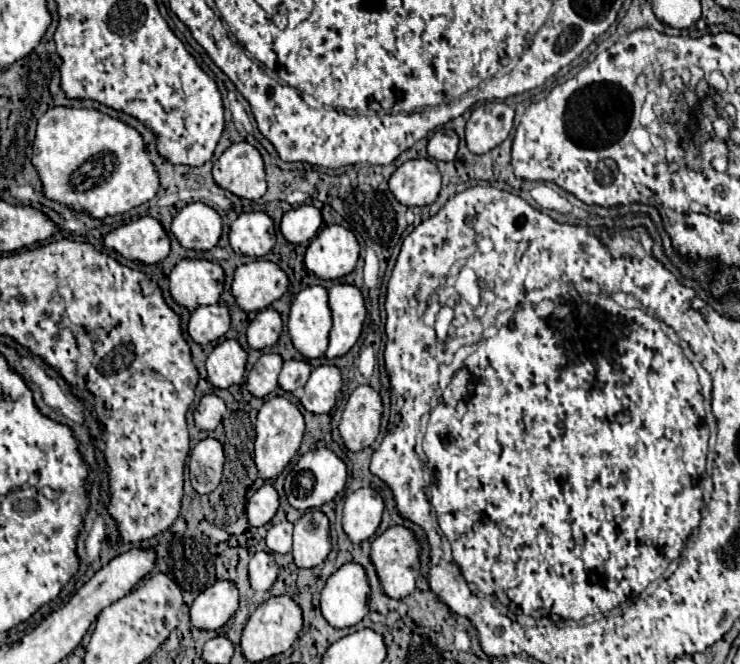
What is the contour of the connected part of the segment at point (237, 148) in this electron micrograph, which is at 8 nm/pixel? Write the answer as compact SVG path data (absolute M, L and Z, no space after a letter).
M247 142L229 146L213 164L213 180L237 198L259 200L265 194L265 168L261 154Z

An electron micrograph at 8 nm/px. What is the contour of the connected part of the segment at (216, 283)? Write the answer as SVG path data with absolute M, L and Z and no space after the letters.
M181 260L169 274L169 294L187 310L211 306L221 296L223 270L215 262Z

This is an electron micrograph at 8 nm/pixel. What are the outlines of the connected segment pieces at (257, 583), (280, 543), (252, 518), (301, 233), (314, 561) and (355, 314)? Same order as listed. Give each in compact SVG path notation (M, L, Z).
M257 552L249 562L249 582L253 590L269 590L277 580L279 566L269 552Z
M291 522L273 524L267 530L267 536L265 536L267 548L273 554L287 554L291 550L291 532L293 532L293 524Z
M265 484L249 498L249 502L247 502L247 520L255 528L265 526L267 522L271 522L277 508L279 508L279 494L275 492L273 486Z
M299 206L283 214L281 234L291 244L303 244L317 234L321 222L321 212L315 206Z
M309 510L295 524L293 532L293 560L297 568L315 568L323 564L331 552L329 520L321 510Z
M335 284L329 290L329 308L333 316L333 326L329 332L325 358L333 360L345 356L357 342L367 310L361 292L351 284Z

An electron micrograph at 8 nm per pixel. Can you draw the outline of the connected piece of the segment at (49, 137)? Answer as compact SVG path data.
M49 108L41 120L37 122L35 144L33 144L33 158L31 158L37 176L43 184L43 194L49 200L63 202L65 206L85 212L95 220L103 220L107 216L117 216L129 212L135 206L145 204L151 200L159 190L159 178L155 166L151 164L143 138L139 132L119 120L113 120L97 110L85 108Z

